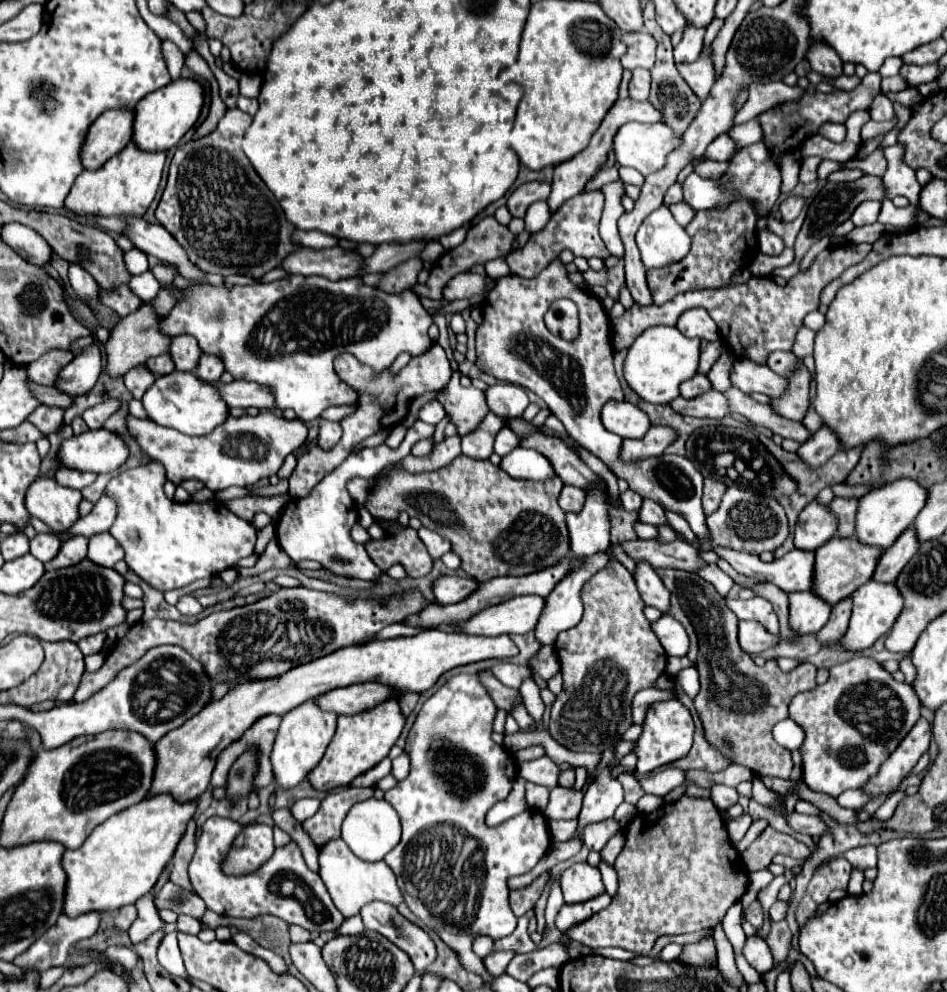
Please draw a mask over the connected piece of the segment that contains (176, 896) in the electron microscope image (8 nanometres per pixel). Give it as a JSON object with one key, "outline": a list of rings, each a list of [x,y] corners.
{"outline":[[[167,881],[163,885],[163,889],[155,895],[155,905],[159,909],[173,909],[175,913],[183,913],[183,915],[191,915],[201,919],[207,911],[207,905],[201,901],[201,897],[197,897],[195,893],[181,889],[179,885]]]}

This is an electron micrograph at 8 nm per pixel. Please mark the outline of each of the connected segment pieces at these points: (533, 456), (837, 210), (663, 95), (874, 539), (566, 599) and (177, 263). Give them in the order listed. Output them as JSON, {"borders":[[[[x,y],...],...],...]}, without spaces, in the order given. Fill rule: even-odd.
{"borders":[[[[515,447],[509,455],[501,459],[501,469],[515,479],[531,479],[545,481],[555,477],[555,469],[551,461],[535,449]]],[[[863,175],[863,177],[859,177],[857,181],[851,181],[851,183],[825,183],[825,187],[817,193],[817,199],[813,197],[813,201],[809,205],[809,211],[807,211],[807,217],[805,217],[805,223],[803,223],[803,227],[801,227],[801,231],[797,235],[795,261],[787,267],[775,269],[770,274],[770,277],[781,276],[789,280],[794,275],[797,275],[799,273],[799,265],[801,265],[801,261],[803,261],[803,257],[805,257],[805,253],[809,251],[811,245],[815,245],[821,237],[829,235],[839,223],[847,221],[859,203],[863,203],[865,199],[883,201],[885,193],[887,193],[887,189],[883,185],[883,179],[875,177],[875,175]]],[[[653,1],[647,3],[647,7],[643,9],[643,13],[645,13],[645,29],[647,29],[647,33],[651,33],[657,39],[657,43],[659,43],[659,47],[657,47],[657,63],[651,69],[653,83],[651,83],[649,103],[653,103],[663,113],[665,123],[671,129],[681,129],[681,133],[685,133],[685,129],[689,127],[689,123],[697,115],[697,109],[701,107],[701,101],[697,101],[697,95],[689,89],[689,85],[685,85],[683,77],[679,75],[679,71],[675,67],[675,61],[673,61],[673,45],[671,45],[669,35],[665,35],[663,29],[655,21],[655,5],[653,5]]],[[[909,479],[893,481],[889,485],[883,485],[881,489],[869,491],[859,499],[859,505],[857,505],[855,537],[863,545],[881,547],[881,549],[891,547],[899,537],[899,533],[903,533],[913,523],[917,513],[923,509],[925,497],[927,497],[927,489],[917,485],[917,481],[909,481]]],[[[599,551],[599,553],[593,553],[593,555],[587,555],[587,557],[577,557],[577,565],[555,585],[555,589],[551,591],[551,595],[547,597],[547,603],[545,603],[545,609],[541,613],[541,621],[537,623],[537,629],[535,629],[535,637],[543,643],[543,645],[553,645],[557,635],[565,629],[571,629],[573,625],[577,625],[581,621],[581,615],[583,615],[583,601],[581,601],[581,589],[585,587],[585,583],[597,573],[601,571],[605,565],[609,563],[609,555],[607,551]]],[[[127,221],[129,223],[129,231],[125,233],[133,245],[141,251],[145,251],[147,255],[153,255],[157,259],[161,259],[163,263],[173,265],[181,277],[185,279],[205,279],[207,271],[203,271],[199,265],[195,265],[185,249],[179,245],[179,241],[169,235],[169,231],[161,225],[151,225],[147,221]]]]}

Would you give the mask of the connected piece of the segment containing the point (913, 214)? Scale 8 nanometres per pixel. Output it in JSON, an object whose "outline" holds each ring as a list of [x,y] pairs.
{"outline":[[[889,199],[883,201],[883,209],[879,213],[879,223],[881,225],[893,225],[897,229],[909,229],[917,225],[917,207],[907,205],[907,207],[895,207]]]}

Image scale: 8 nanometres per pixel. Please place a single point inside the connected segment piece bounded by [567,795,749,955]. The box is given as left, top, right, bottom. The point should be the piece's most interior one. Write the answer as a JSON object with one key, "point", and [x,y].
{"point":[676,876]}

